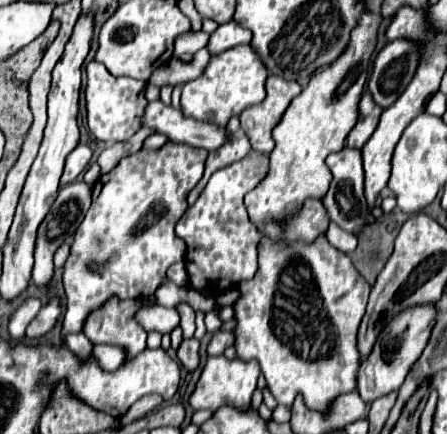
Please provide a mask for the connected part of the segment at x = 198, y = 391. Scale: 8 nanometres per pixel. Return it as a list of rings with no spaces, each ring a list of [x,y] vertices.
[[[223,355],[219,357],[209,357],[203,373],[195,385],[193,395],[189,397],[189,403],[195,411],[199,409],[209,409],[217,411],[221,405],[235,405],[239,410],[247,410],[251,406],[253,391],[257,388],[257,381],[261,374],[257,361],[241,361],[241,359],[225,359]]]

